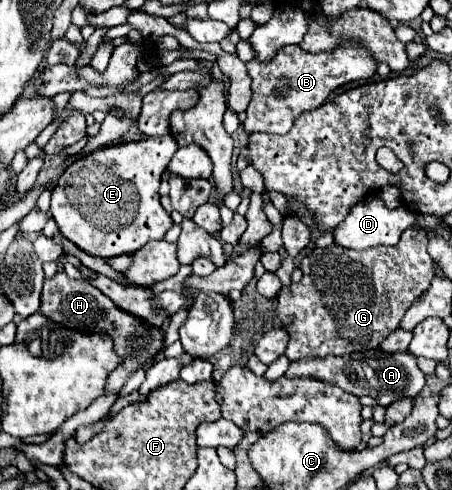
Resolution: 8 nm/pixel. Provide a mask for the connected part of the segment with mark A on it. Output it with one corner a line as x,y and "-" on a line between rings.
366,350
366,352
352,352
346,356
326,356
326,358
302,358
300,362
290,362
286,370
286,378
316,378
328,384
342,388
344,392
356,396
374,396
378,398
380,406
390,406
396,398
416,398
418,392
424,388
424,372
416,366
416,360
408,352
400,354
386,354
380,350

